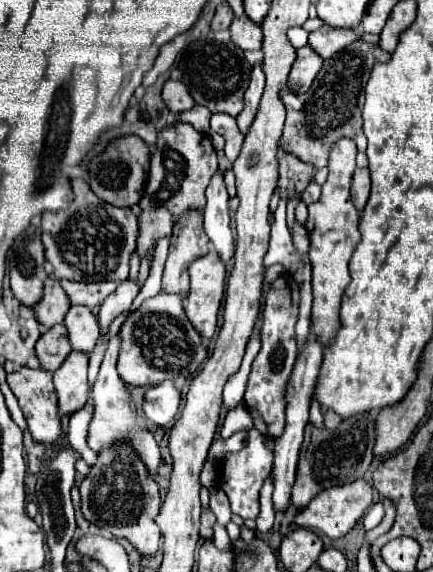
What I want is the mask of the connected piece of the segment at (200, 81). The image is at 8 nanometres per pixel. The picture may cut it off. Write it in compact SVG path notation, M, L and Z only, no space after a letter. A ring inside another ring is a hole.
M215 39L193 41L181 53L177 67L181 69L183 83L187 85L197 105L205 105L211 113L227 113L231 117L237 117L243 111L243 93L249 83L251 63L237 45L233 45L231 41L219 43ZM209 75L225 75L225 77L209 77Z

